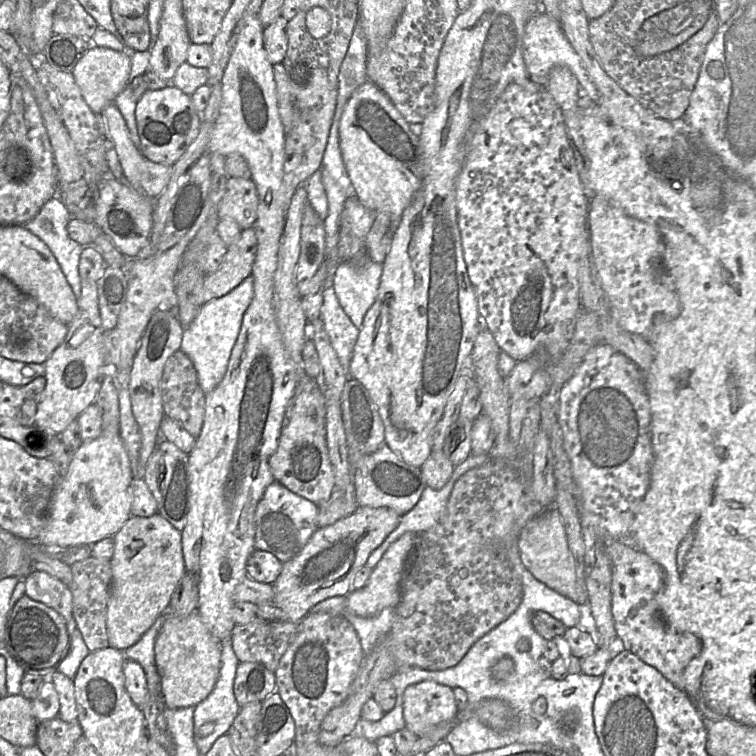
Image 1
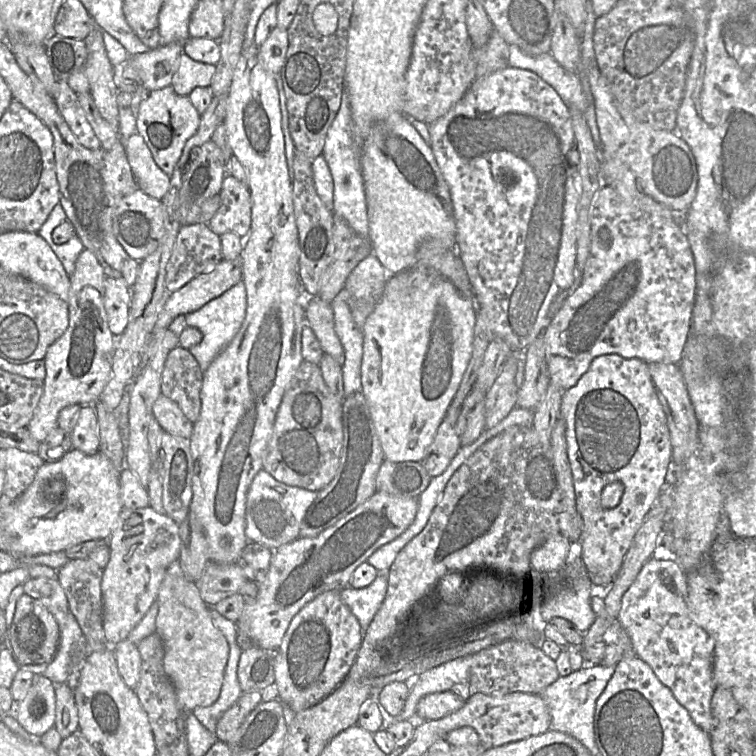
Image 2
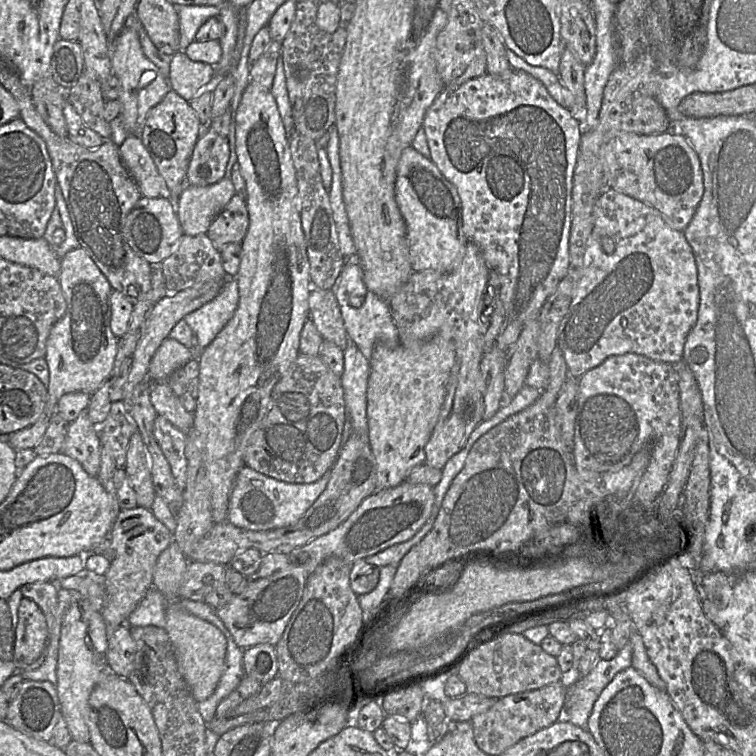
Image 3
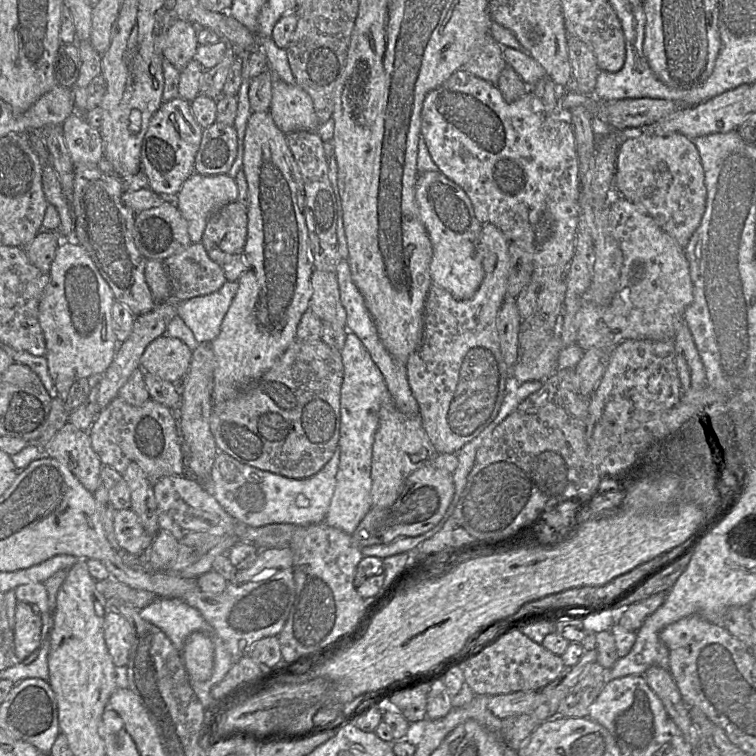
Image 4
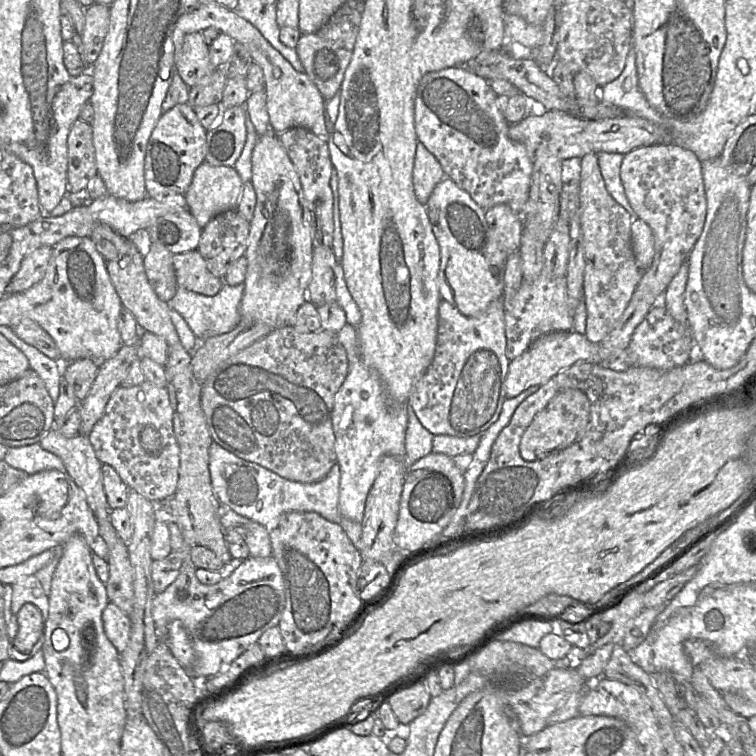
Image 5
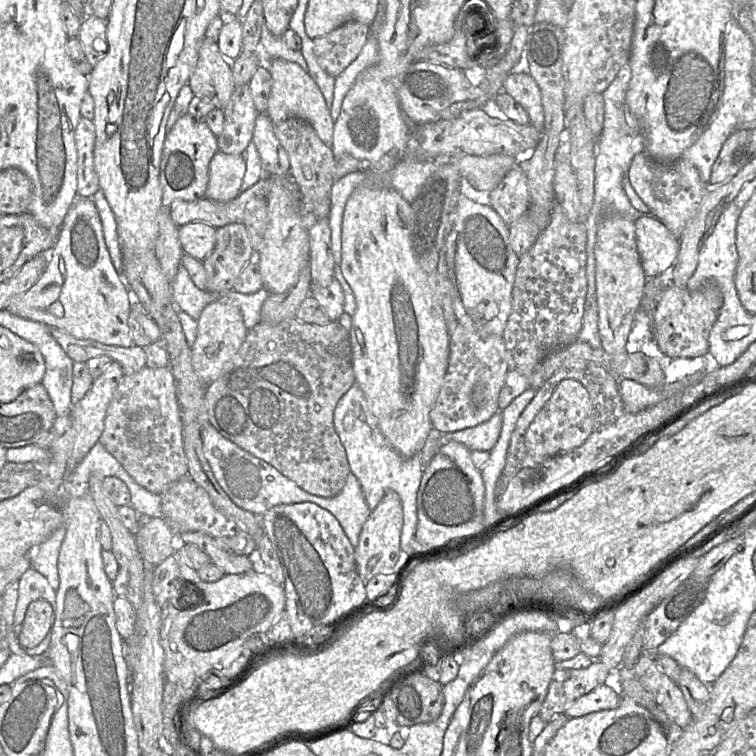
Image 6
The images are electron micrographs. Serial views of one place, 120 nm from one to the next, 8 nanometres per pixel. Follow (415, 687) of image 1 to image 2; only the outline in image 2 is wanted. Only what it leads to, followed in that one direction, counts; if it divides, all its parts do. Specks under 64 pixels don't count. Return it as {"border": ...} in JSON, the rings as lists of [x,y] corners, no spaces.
{"border":[[[451,690],[430,693],[418,701],[415,713],[424,721],[437,720],[459,710],[464,702]]]}

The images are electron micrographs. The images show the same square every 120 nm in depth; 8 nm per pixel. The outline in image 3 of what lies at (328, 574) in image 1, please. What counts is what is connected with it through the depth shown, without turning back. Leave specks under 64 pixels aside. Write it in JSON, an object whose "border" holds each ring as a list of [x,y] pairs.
{"border":[[[403,481],[396,487],[376,490],[366,497],[358,508],[338,527],[290,552],[263,553],[259,569],[247,578],[247,586],[240,594],[233,594],[227,605],[215,609],[218,617],[230,631],[235,643],[244,649],[268,643],[276,646],[300,600],[309,576],[328,557],[343,558],[352,564],[359,559],[377,554],[395,544],[411,539],[429,518],[435,501],[433,487],[425,484],[411,484]]]}

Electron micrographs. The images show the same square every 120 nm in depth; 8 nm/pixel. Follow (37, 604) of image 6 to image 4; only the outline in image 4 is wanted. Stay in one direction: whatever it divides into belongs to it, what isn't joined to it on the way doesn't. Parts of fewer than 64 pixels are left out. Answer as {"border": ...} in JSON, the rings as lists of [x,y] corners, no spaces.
{"border":[[[18,602],[15,612],[14,646],[16,657],[24,660],[41,646],[42,618],[34,607]]]}

